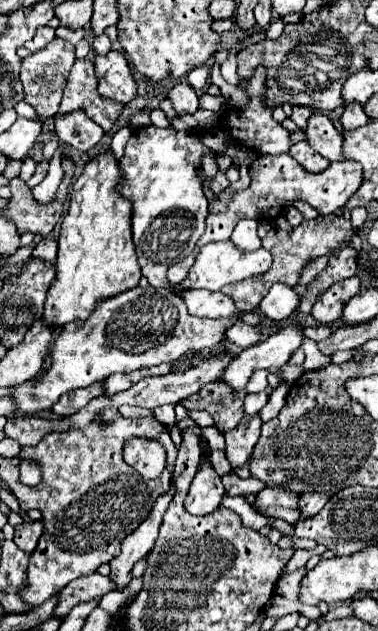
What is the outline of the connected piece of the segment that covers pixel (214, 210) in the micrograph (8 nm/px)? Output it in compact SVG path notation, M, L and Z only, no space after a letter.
M288 153L284 155L260 155L250 165L250 187L244 191L236 191L230 201L220 201L218 197L208 205L206 229L198 239L192 253L198 253L202 245L210 241L226 241L232 235L234 225L240 219L256 219L256 221L270 221L276 219L288 205L288 201L306 201L318 209L320 215L330 215L336 209L344 207L348 199L358 191L362 183L362 167L356 161L336 161L330 163L322 173L308 173L300 163L296 163Z

